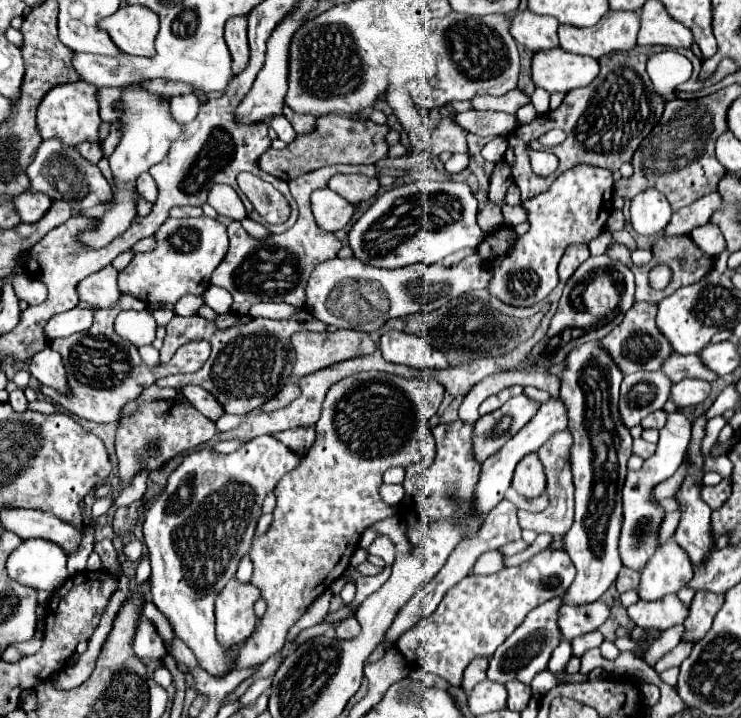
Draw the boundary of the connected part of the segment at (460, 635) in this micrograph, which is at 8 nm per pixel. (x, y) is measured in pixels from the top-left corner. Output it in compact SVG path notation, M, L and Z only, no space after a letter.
M543 549L529 561L525 561L517 567L505 567L493 575L469 575L445 593L445 597L435 613L431 613L429 617L423 617L417 625L413 625L413 629L405 631L397 639L395 645L403 657L417 659L417 665L421 665L423 669L443 677L453 687L459 687L465 667L475 657L487 657L487 659L493 657L495 649L521 625L521 621L527 617L527 613L531 609L535 609L537 605L541 605L541 601L547 601L549 597L563 595L569 589L569 585L573 583L573 577L575 577L573 563L563 549L557 549L557 551Z

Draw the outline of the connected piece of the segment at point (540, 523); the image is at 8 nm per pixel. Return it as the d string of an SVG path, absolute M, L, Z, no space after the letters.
M557 431L545 445L541 445L539 447L539 459L541 459L541 463L543 463L543 467L545 467L545 473L547 473L547 495L549 495L549 507L545 509L545 511L541 511L541 513L527 513L527 515L519 515L519 511L517 511L517 517L519 517L519 527L521 529L533 529L535 533L551 533L551 535L565 535L567 531L569 531L569 527L573 525L573 481L571 481L571 469L569 469L569 445L571 445L571 433L569 431Z

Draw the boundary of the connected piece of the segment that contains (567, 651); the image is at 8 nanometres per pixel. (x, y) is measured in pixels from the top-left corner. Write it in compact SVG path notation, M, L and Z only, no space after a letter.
M563 639L561 645L553 651L551 661L549 661L549 665L547 665L547 671L555 673L555 675L563 673L565 667L567 667L567 663L569 663L569 659L571 659L571 655L573 655L573 653L571 653L571 641Z

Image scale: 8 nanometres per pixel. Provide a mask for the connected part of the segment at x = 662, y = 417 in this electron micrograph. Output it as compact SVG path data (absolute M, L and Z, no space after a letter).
M655 411L641 421L641 427L643 429L661 429L665 425L665 421L667 421L667 415L663 411Z

